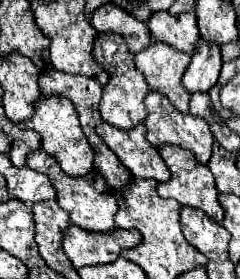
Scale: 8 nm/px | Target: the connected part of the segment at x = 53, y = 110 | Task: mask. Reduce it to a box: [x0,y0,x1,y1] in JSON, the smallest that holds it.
[19,95,95,175]

